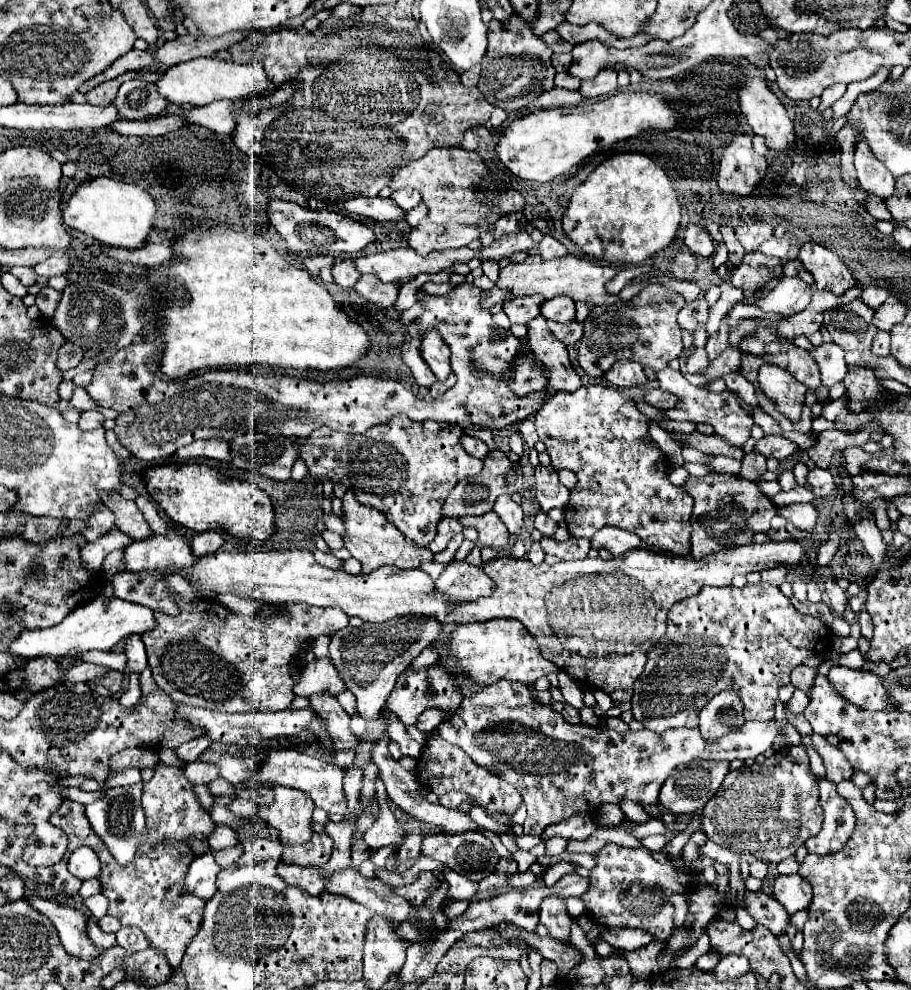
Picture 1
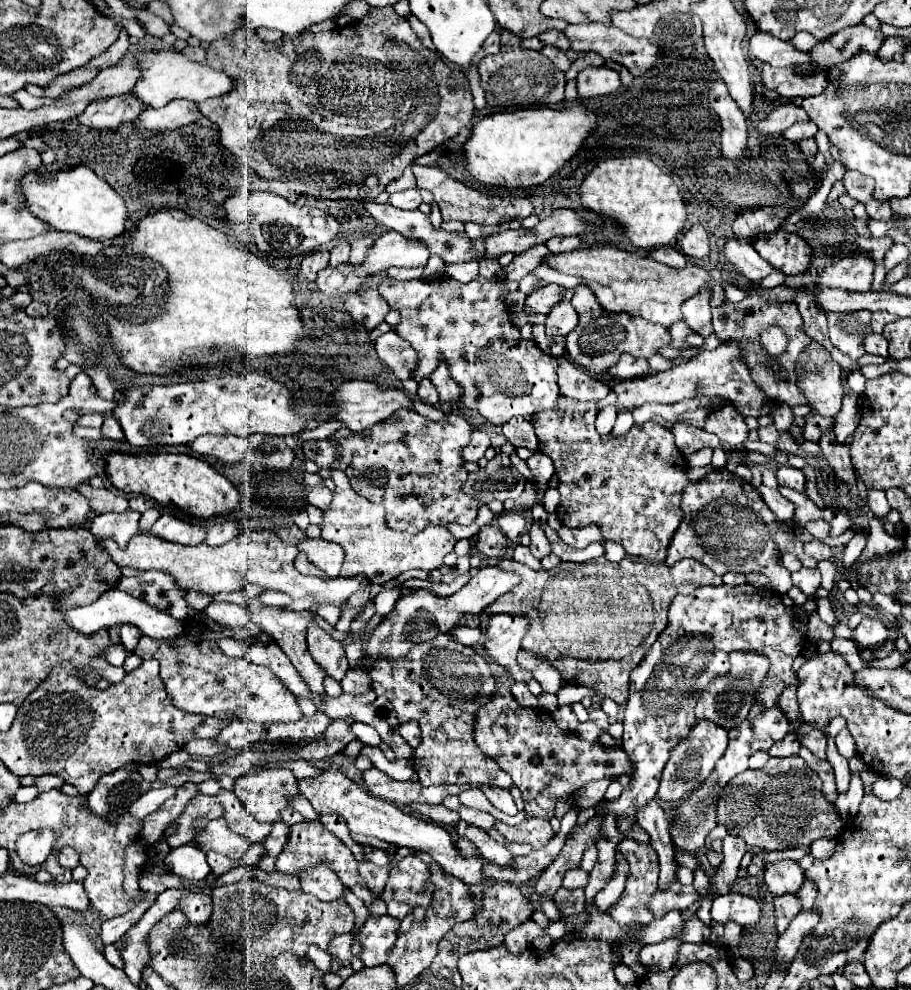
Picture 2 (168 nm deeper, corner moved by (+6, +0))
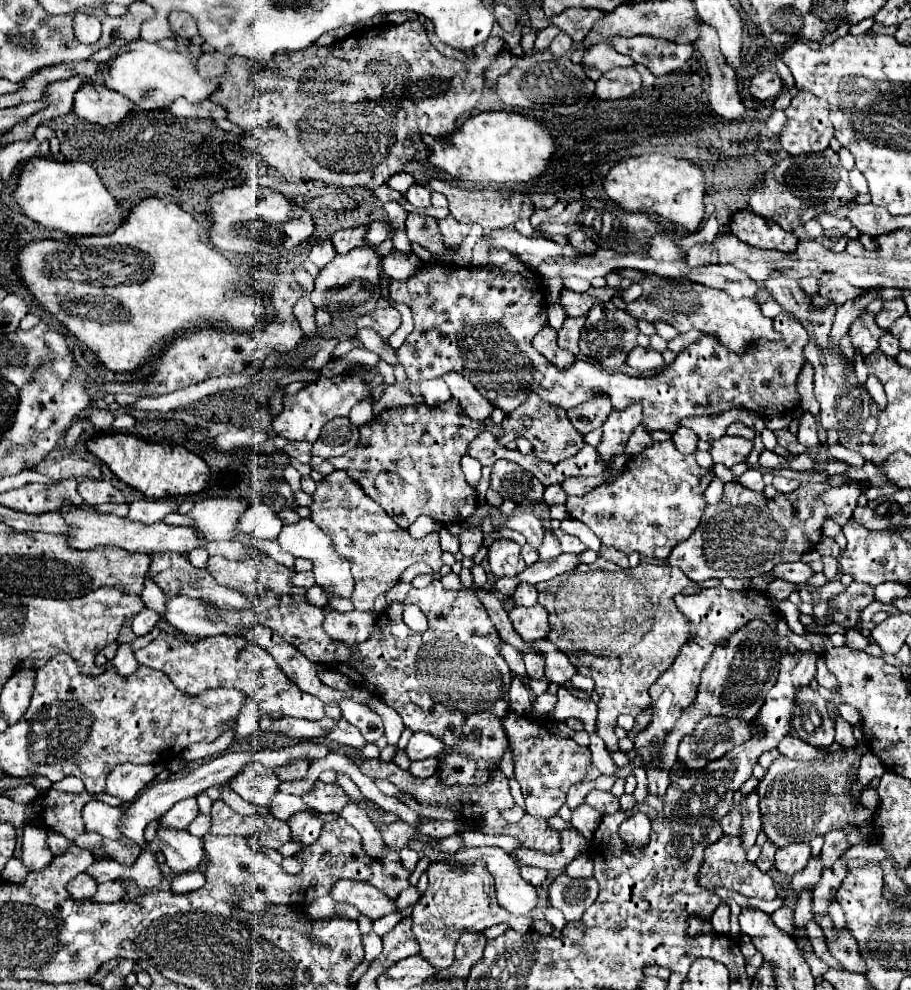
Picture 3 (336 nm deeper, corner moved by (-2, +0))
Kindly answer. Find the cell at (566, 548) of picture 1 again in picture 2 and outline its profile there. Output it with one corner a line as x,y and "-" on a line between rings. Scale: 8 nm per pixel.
532,523
528,533
530,533
530,551
532,551
532,555
536,559
546,557
550,553
550,545
548,545
548,539
546,539
542,527
538,523

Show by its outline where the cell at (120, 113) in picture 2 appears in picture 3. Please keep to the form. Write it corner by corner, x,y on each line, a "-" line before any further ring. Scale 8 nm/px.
82,85
74,95
74,111
82,119
98,125
120,123
132,111
132,103
120,93
102,85

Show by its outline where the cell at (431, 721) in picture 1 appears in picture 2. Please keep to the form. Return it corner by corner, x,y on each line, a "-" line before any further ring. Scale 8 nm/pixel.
404,723
400,727
400,735
412,749
418,749
418,745
420,745
420,727
418,727
418,723

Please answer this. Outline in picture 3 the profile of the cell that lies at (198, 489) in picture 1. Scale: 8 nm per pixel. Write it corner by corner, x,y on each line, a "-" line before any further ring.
114,433
114,435
100,435
86,443
88,451
94,453
100,461
104,461
110,471
124,481
126,485
134,487
148,499
166,499
176,495
196,495
208,489
210,483
210,467
204,459
190,453
180,445
170,443
146,443
132,435

